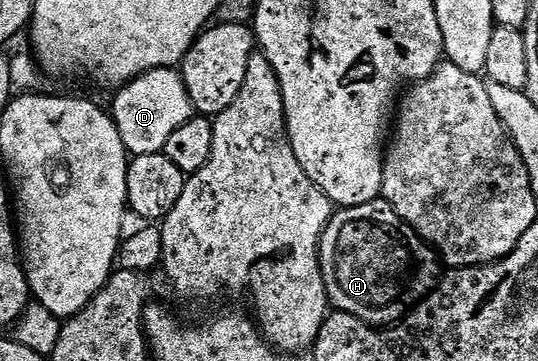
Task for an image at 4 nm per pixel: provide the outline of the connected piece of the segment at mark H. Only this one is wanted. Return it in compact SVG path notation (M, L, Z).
M382 201L338 208L323 230L319 242L319 264L327 286L328 304L334 310L344 311L372 325L398 323L411 308L435 290L441 278L441 260L435 248Z

